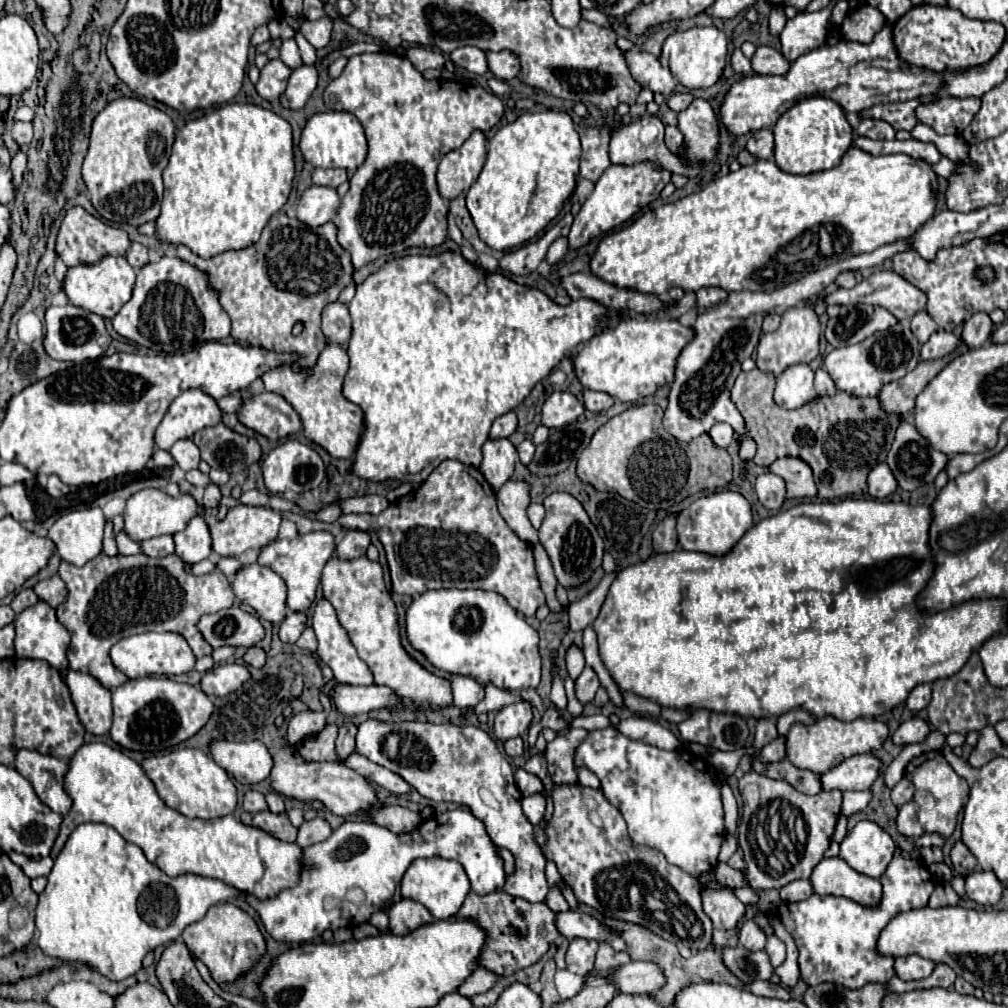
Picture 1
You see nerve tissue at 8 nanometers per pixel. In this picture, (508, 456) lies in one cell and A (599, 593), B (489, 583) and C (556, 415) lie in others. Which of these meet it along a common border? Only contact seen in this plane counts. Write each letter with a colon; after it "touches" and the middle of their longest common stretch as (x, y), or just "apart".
A: apart
B: touches (486, 481)
C: apart

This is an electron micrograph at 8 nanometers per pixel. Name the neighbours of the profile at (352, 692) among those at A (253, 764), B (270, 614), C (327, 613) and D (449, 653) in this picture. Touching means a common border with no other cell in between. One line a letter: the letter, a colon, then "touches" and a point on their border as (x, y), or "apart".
A: apart
B: apart
C: touches (354, 685)
D: apart

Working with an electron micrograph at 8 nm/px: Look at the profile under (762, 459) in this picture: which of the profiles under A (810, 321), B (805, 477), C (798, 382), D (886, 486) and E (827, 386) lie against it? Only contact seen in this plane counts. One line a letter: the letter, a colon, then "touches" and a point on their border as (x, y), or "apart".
A: touches (766, 371)
B: touches (805, 463)
C: touches (784, 407)
D: touches (867, 476)
E: touches (828, 395)

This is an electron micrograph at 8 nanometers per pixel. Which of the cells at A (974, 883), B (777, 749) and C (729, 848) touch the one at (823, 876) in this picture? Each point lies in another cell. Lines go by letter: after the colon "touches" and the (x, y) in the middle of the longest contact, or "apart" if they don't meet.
A: apart
B: apart
C: apart

